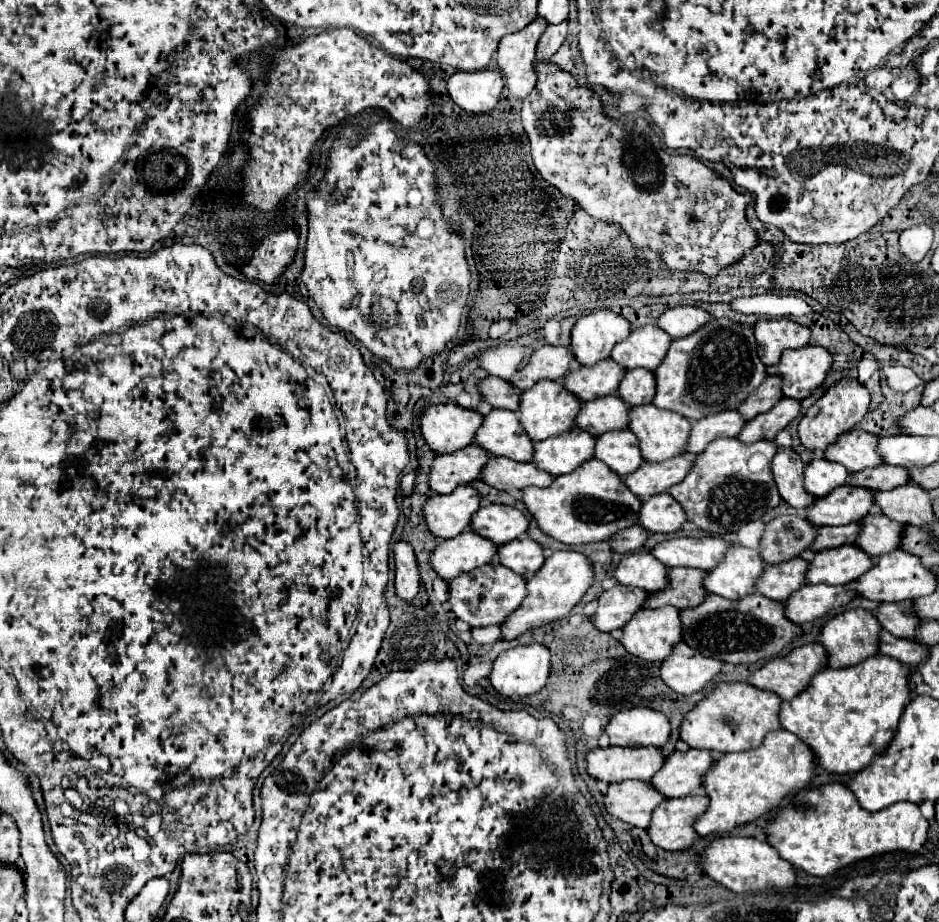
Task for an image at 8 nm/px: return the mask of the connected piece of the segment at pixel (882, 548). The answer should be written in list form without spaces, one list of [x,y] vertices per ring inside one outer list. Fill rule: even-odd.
[[[868,513],[864,519],[858,521],[860,533],[856,535],[854,545],[866,551],[870,557],[900,549],[900,535],[904,525],[880,515]]]

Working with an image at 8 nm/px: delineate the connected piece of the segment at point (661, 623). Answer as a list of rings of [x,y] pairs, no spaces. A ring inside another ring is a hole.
[[[676,607],[638,609],[622,627],[622,647],[644,661],[660,661],[672,643],[680,641],[680,611]]]

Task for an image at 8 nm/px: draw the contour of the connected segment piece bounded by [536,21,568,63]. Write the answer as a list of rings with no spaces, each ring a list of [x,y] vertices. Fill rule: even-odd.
[[[568,21],[558,23],[558,25],[548,25],[548,29],[544,31],[544,35],[540,37],[540,43],[538,43],[538,53],[536,53],[538,63],[544,63],[544,61],[552,59],[552,55],[564,43],[566,31],[568,31]]]

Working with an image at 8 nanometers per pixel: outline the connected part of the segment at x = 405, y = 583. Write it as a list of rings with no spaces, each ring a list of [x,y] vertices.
[[[406,541],[396,543],[394,563],[396,563],[396,579],[394,579],[396,595],[404,601],[412,601],[420,587],[420,575],[418,575],[416,555],[414,555],[410,543],[406,543]]]

